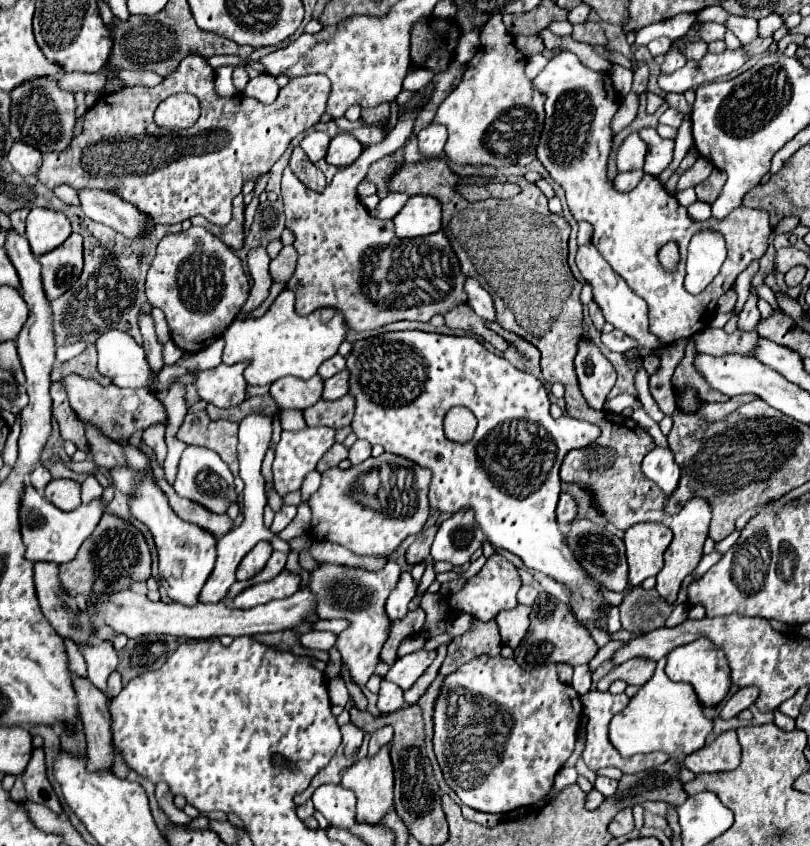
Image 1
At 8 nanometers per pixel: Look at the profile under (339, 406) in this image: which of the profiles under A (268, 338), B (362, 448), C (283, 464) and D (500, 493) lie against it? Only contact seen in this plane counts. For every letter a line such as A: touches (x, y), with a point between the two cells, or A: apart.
A: apart
B: apart
C: touches (322, 425)
D: touches (354, 407)

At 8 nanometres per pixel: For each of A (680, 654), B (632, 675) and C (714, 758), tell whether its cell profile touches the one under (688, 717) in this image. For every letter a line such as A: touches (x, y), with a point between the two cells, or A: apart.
A: touches (682, 681)
B: touches (651, 676)
C: touches (698, 749)

